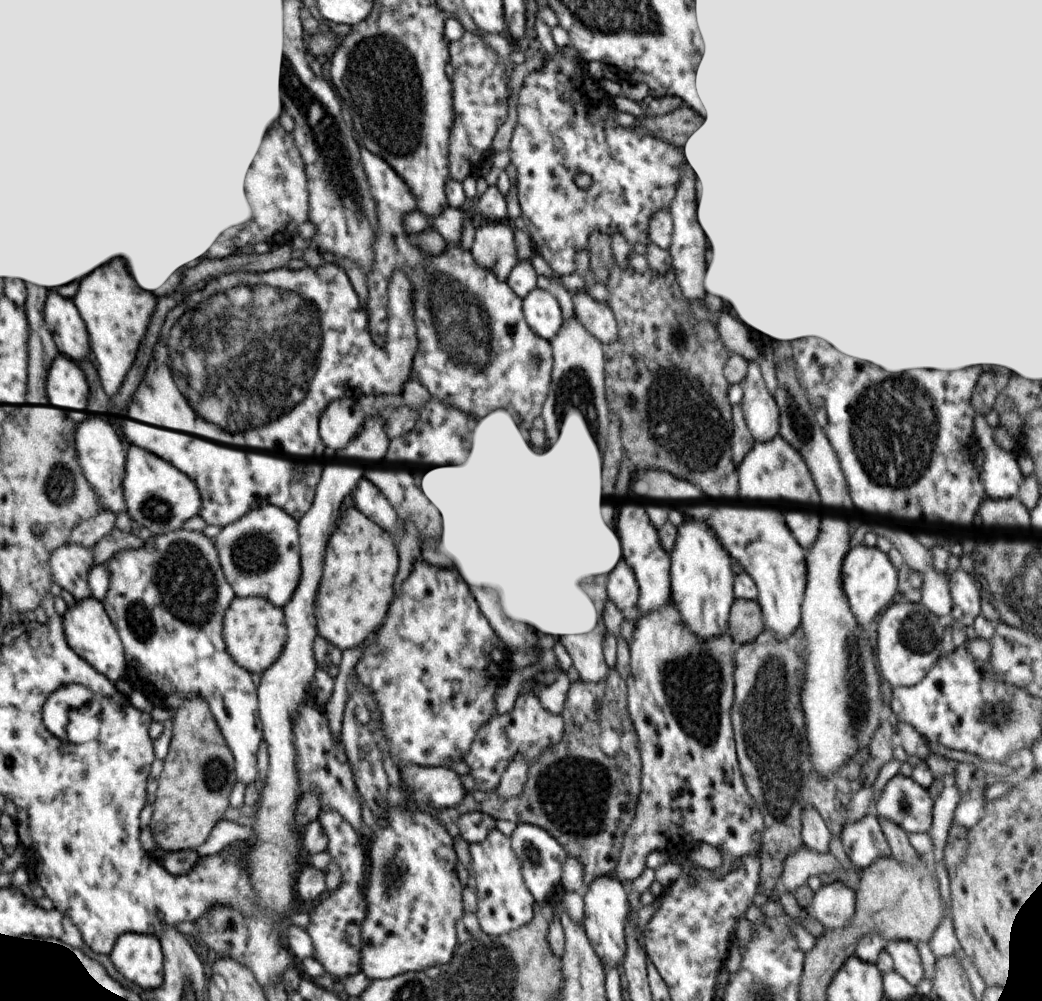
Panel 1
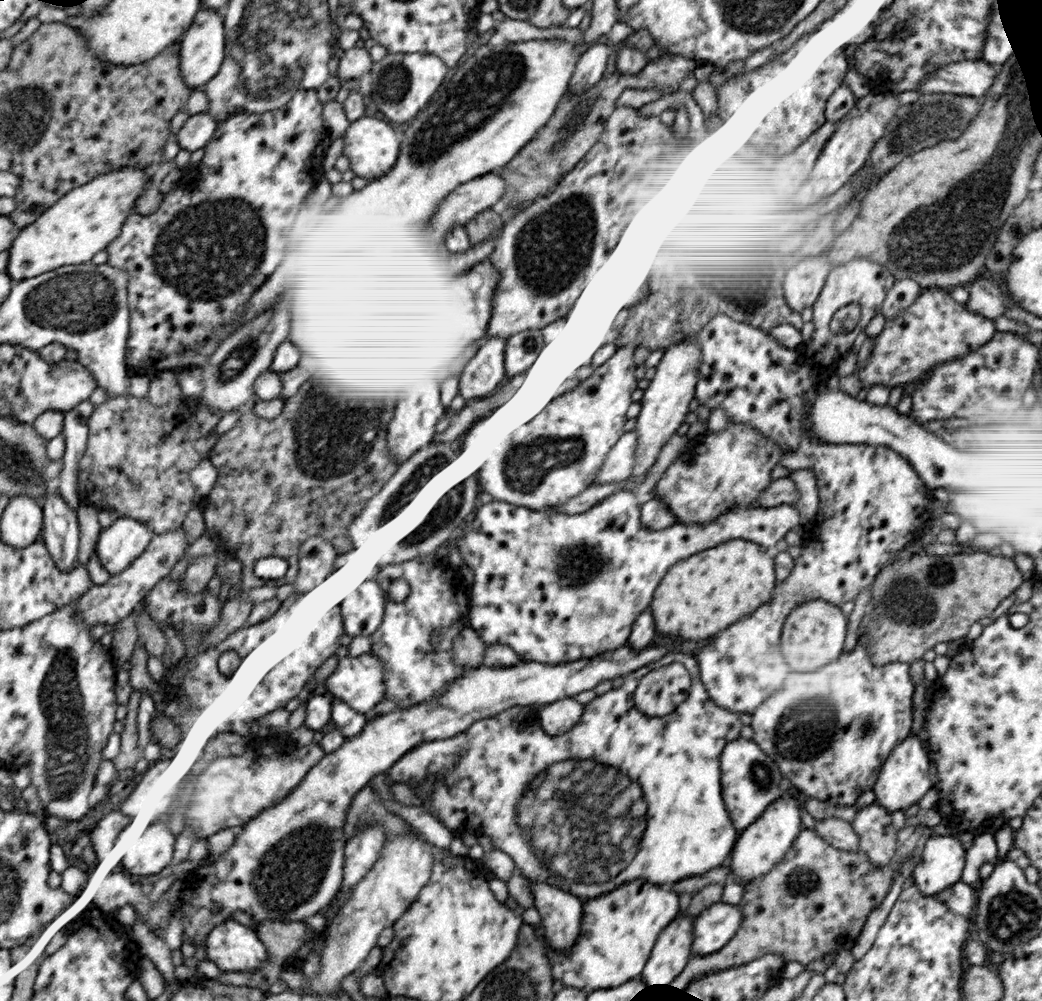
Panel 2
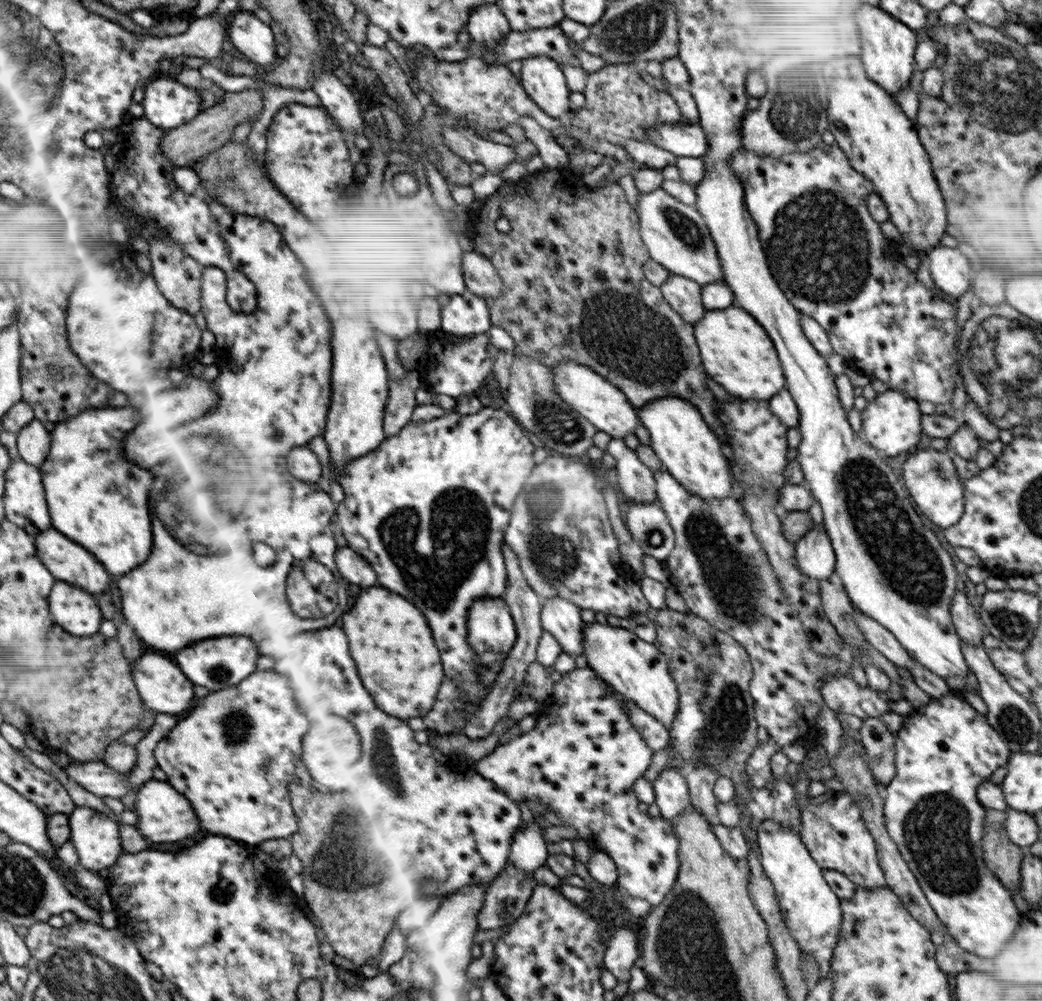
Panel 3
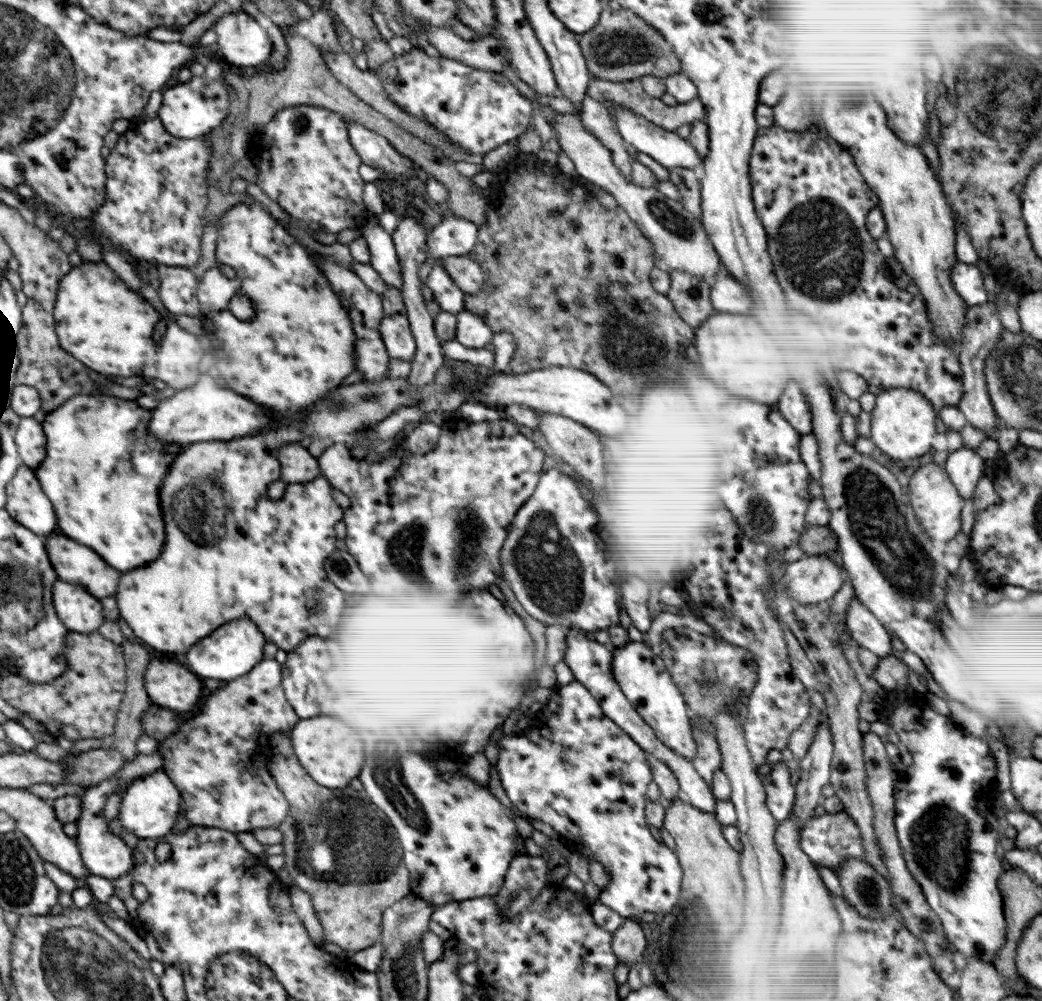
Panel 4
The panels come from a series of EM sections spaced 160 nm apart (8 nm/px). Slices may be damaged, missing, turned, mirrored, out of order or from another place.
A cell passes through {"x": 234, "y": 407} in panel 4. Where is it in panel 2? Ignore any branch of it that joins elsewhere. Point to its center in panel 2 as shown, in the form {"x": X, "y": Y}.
{"x": 560, "y": 912}

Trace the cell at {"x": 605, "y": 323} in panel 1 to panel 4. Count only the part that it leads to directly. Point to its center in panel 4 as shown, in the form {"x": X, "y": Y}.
{"x": 466, "y": 273}

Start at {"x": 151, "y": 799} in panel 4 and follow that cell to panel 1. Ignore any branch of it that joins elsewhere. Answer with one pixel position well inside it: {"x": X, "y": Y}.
{"x": 93, "y": 638}

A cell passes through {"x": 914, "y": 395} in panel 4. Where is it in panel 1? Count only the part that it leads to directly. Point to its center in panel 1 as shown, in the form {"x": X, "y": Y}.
{"x": 870, "y": 580}

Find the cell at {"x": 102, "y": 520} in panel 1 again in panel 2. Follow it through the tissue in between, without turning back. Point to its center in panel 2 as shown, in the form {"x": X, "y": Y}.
{"x": 841, "y": 834}

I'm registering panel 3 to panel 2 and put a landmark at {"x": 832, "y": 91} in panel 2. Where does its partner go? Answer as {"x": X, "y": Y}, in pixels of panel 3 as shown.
{"x": 856, "y": 881}

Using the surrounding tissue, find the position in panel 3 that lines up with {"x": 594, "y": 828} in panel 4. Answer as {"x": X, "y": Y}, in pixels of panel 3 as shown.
{"x": 590, "y": 820}

